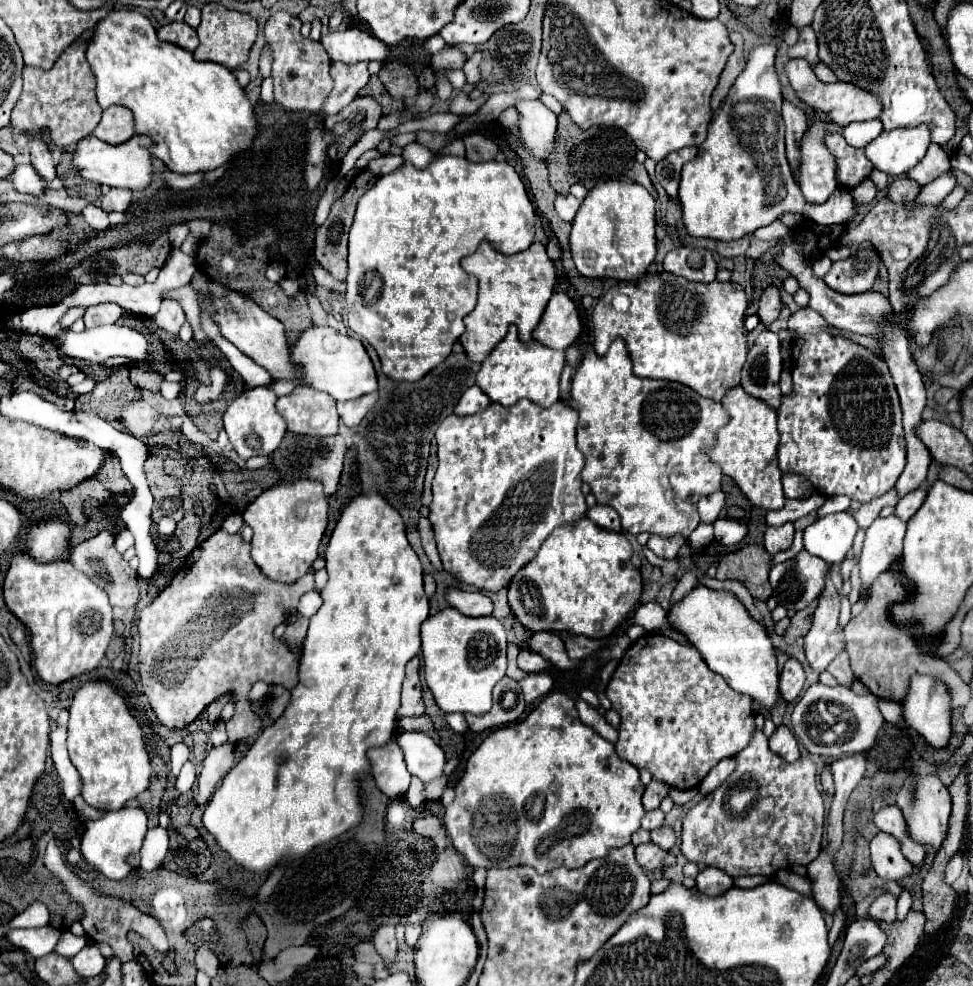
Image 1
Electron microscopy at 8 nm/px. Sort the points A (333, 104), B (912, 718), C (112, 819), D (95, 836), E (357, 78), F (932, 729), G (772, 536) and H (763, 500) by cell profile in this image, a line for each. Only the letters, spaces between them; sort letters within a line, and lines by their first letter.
A E
B F
C D
G
H

